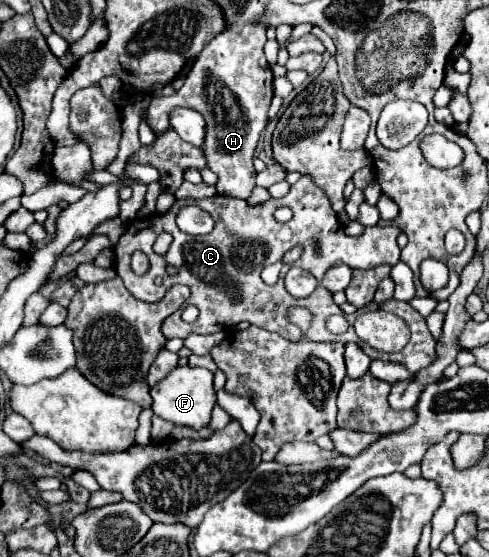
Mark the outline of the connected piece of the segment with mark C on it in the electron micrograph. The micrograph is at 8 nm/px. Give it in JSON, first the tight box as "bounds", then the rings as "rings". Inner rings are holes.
{"bounds":[114,177,402,343],"rings":[[[300,177],[290,193],[282,199],[270,199],[264,205],[258,207],[248,207],[246,201],[240,199],[232,199],[232,197],[222,197],[222,195],[212,195],[206,199],[176,199],[176,203],[166,211],[166,213],[152,213],[150,217],[146,217],[144,221],[132,221],[130,225],[126,225],[126,233],[120,235],[120,241],[114,245],[114,267],[120,275],[120,279],[124,281],[126,289],[140,301],[160,301],[166,293],[166,289],[170,289],[174,283],[184,283],[190,287],[192,295],[186,301],[186,305],[196,305],[200,315],[196,323],[184,323],[180,319],[182,311],[174,311],[174,315],[170,315],[166,319],[166,323],[162,323],[162,333],[166,339],[172,337],[180,337],[186,339],[190,333],[216,333],[218,327],[234,327],[240,321],[248,321],[252,325],[264,327],[268,331],[276,331],[282,337],[290,339],[290,341],[298,341],[302,337],[302,331],[298,327],[294,327],[292,323],[286,321],[286,309],[292,305],[304,305],[312,311],[314,321],[310,327],[310,341],[344,341],[344,343],[358,343],[358,335],[352,329],[354,323],[354,315],[350,315],[348,323],[348,331],[342,333],[340,337],[334,337],[328,329],[326,329],[326,319],[334,313],[340,313],[338,305],[332,301],[332,293],[328,289],[324,289],[322,285],[318,285],[314,289],[312,295],[308,295],[306,299],[296,299],[292,297],[286,289],[284,289],[284,273],[290,265],[282,265],[280,271],[280,279],[274,285],[266,285],[260,277],[262,269],[266,265],[278,263],[282,261],[284,253],[294,249],[296,245],[302,245],[302,257],[298,261],[294,261],[292,265],[296,267],[306,267],[318,281],[322,281],[324,273],[338,261],[346,261],[350,267],[362,267],[362,269],[372,269],[376,265],[396,265],[398,263],[398,245],[396,245],[396,237],[402,233],[402,229],[396,227],[366,227],[362,235],[352,237],[344,233],[344,227],[340,225],[336,211],[332,209],[332,203],[328,201],[328,197],[324,197],[324,191],[310,179],[310,177]],[[182,205],[198,205],[202,209],[206,209],[210,213],[210,217],[216,221],[214,223],[214,231],[208,235],[186,235],[184,231],[178,229],[176,225],[176,213]],[[290,205],[290,209],[294,211],[294,217],[286,223],[280,223],[274,219],[274,211],[278,207]],[[168,231],[172,233],[174,241],[168,249],[166,255],[158,255],[152,245],[158,237],[158,233]],[[314,241],[318,241],[320,253],[314,253]],[[140,249],[148,255],[150,259],[150,269],[144,275],[136,275],[130,269],[130,255]],[[168,267],[176,267],[176,275],[170,275],[166,269]],[[234,295],[244,295],[242,303],[232,303]]]}

